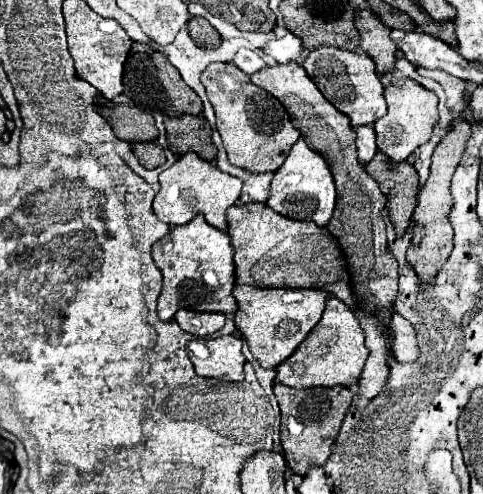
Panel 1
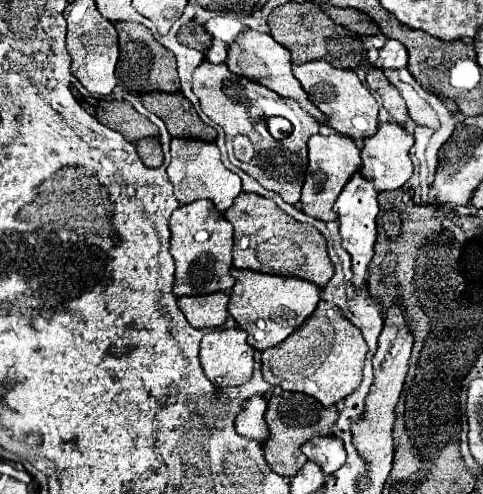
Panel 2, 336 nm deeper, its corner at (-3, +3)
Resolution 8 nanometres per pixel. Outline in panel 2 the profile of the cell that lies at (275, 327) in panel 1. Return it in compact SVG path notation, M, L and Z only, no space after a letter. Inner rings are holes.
M233 269L231 277L235 279L235 287L231 289L229 315L243 331L249 333L247 343L259 351L265 351L285 341L295 329L303 325L303 321L317 309L317 303L321 301L319 287L305 279L263 275L249 269Z

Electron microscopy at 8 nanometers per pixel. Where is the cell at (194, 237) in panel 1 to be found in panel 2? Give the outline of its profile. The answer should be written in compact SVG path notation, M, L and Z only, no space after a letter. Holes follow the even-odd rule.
M201 199L181 205L173 211L171 221L171 255L175 259L175 281L173 295L209 295L217 291L231 291L231 249L233 249L233 227L231 223L213 207L211 201Z

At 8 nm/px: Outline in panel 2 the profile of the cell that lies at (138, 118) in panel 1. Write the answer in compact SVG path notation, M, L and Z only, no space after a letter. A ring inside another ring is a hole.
M99 101L97 119L103 125L119 131L131 143L159 135L157 125L153 125L147 117L139 115L129 101Z

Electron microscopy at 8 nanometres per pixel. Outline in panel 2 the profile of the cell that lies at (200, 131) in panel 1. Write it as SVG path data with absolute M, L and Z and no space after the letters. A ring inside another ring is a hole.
M147 93L141 97L147 111L161 117L167 125L171 137L185 137L185 139L201 139L213 143L217 133L213 127L201 121L197 111L193 109L191 101L183 93Z

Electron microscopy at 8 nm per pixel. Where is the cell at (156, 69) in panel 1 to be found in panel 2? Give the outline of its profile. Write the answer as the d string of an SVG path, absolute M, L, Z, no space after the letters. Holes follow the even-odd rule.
M131 21L115 23L115 27L119 31L119 51L121 51L117 65L117 79L125 91L133 91L139 95L149 91L163 91L163 93L181 91L175 55L163 45L159 45L147 27Z

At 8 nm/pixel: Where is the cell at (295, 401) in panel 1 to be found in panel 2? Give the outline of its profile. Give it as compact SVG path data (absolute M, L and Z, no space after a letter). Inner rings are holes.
M279 387L273 389L273 395L269 397L267 403L267 413L265 413L265 421L269 425L269 439L267 443L263 443L263 451L265 451L265 459L269 461L271 469L275 469L275 473L283 475L283 477L295 477L297 471L307 463L307 457L303 455L301 447L303 443L307 443L313 437L327 437L331 435L331 427L337 423L337 407L323 407L319 405L317 399L303 395L303 393L291 393L291 391L283 391Z

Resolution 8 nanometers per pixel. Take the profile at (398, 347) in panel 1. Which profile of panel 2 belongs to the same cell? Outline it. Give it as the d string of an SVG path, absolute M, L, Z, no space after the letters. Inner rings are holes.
M239 193L235 203L225 211L225 219L233 225L233 265L237 269L251 269L269 275L299 277L313 281L323 289L335 273L327 255L327 239L307 223L295 221L275 201L255 193Z

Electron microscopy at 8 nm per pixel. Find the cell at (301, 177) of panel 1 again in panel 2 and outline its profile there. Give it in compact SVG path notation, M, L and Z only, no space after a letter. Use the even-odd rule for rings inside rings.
M329 133L329 135L313 135L307 141L309 147L309 167L305 175L305 183L301 189L301 211L305 215L311 215L321 221L335 221L337 213L333 211L333 203L337 201L343 185L349 181L349 177L361 167L361 151L357 149L355 141L351 137L345 137L341 133Z

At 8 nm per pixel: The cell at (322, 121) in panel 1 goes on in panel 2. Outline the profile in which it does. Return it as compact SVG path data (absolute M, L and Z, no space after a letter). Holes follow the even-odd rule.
M245 31L239 35L239 39L229 45L229 57L227 57L227 67L231 69L231 73L235 75L243 75L247 79L253 79L255 83L259 85L265 85L267 89L275 91L277 95L281 97L287 97L287 99L295 99L303 111L311 113L313 119L317 119L317 123L325 123L325 115L315 109L313 101L309 99L309 95L303 91L301 83L295 79L293 71L291 71L291 53L289 49L285 49L283 45L279 45L269 33L259 33L259 31Z

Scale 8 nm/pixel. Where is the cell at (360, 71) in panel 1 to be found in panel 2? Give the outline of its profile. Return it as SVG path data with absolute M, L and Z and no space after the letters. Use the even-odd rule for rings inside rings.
M307 61L303 65L295 65L293 75L299 79L309 99L327 115L329 127L337 133L351 139L365 139L377 133L377 101L353 69L337 69L327 61Z

